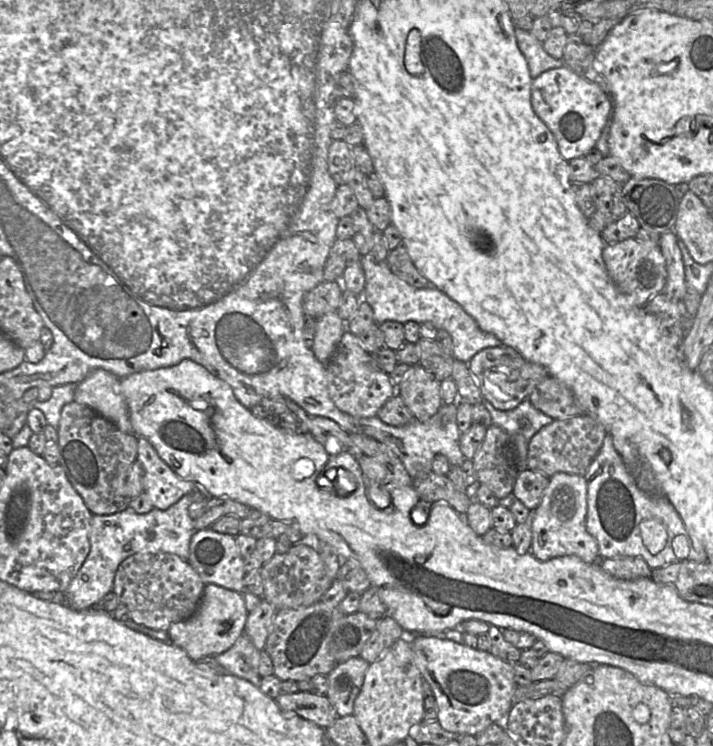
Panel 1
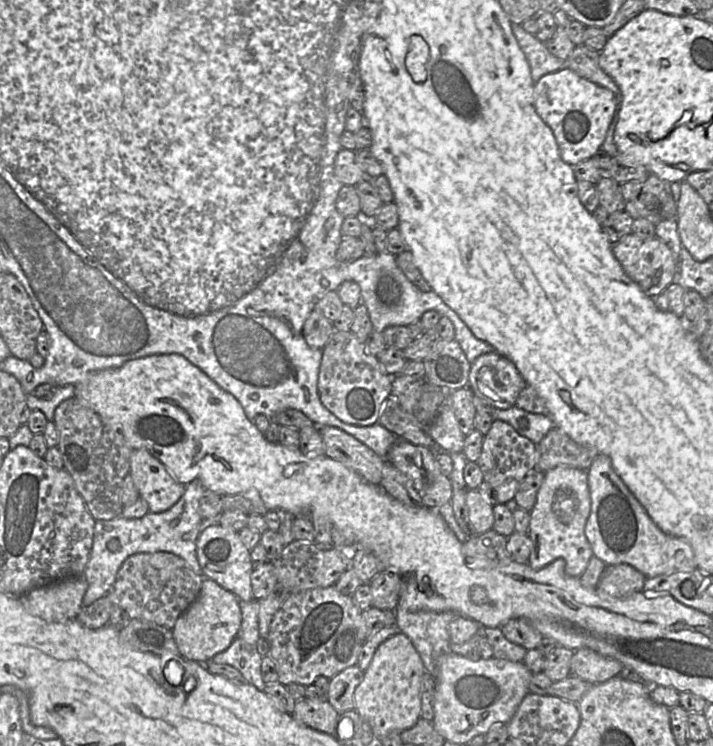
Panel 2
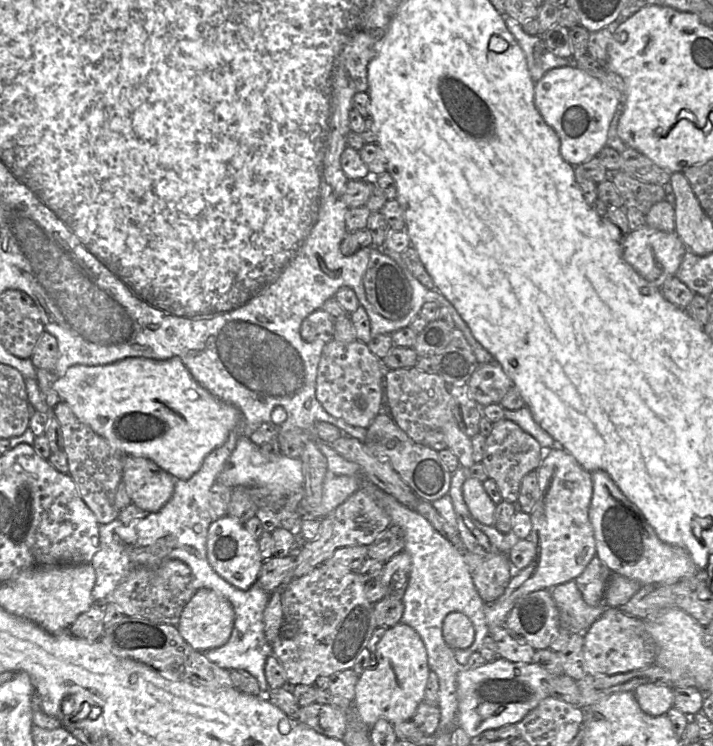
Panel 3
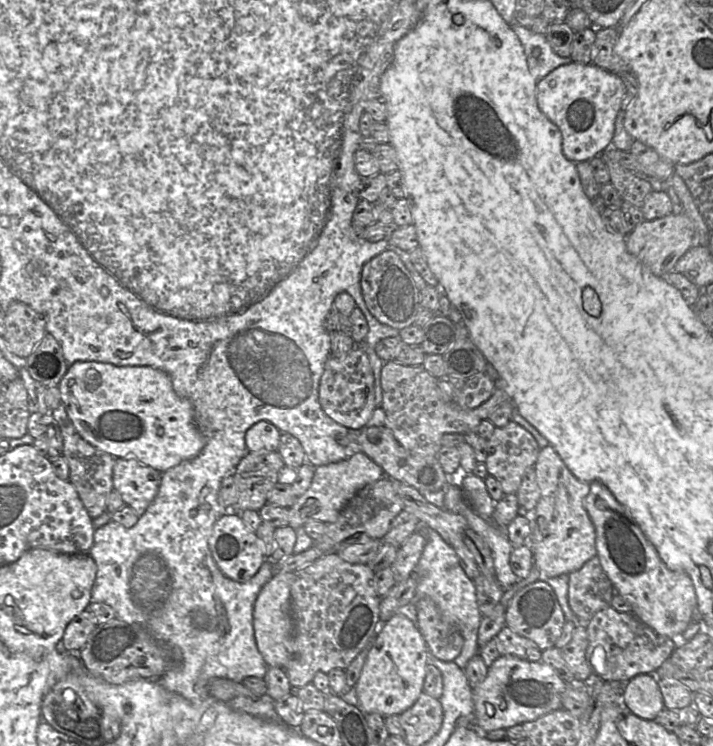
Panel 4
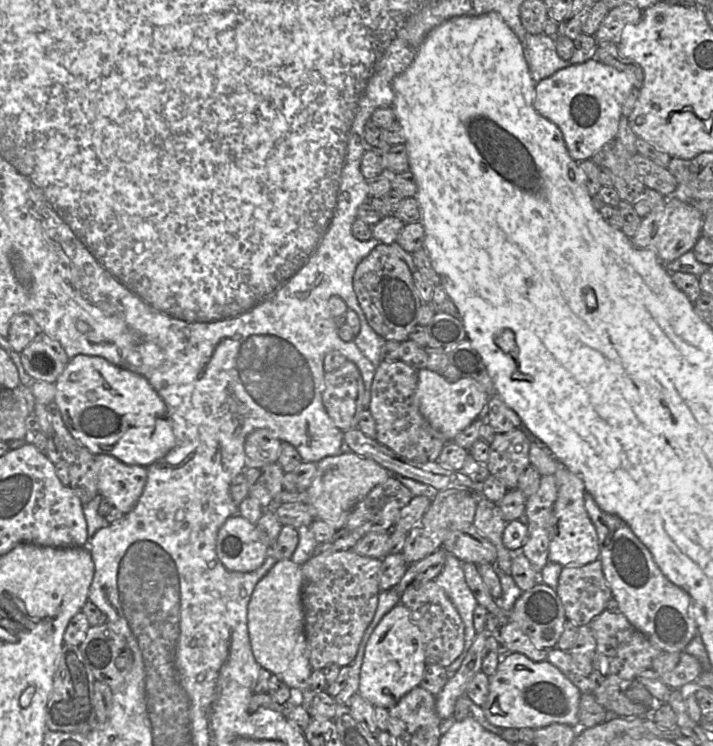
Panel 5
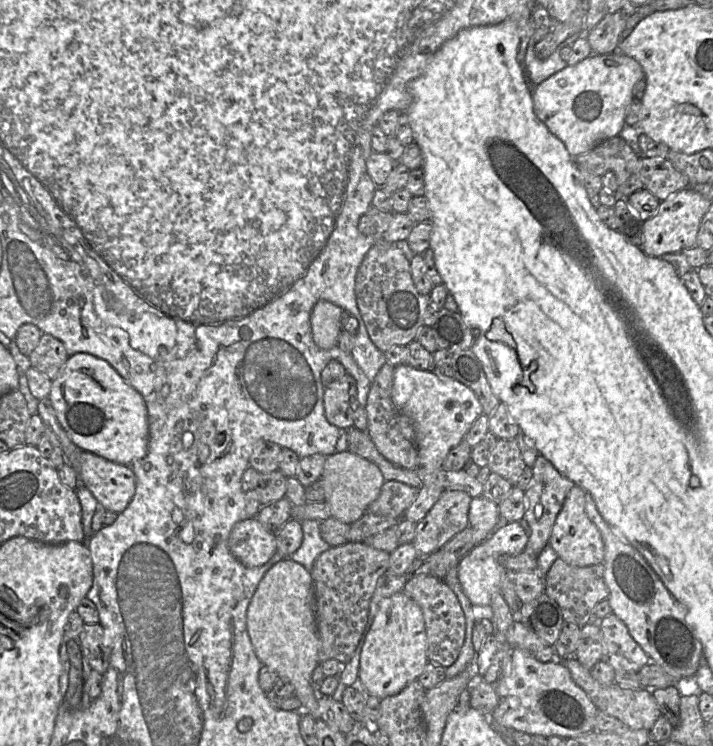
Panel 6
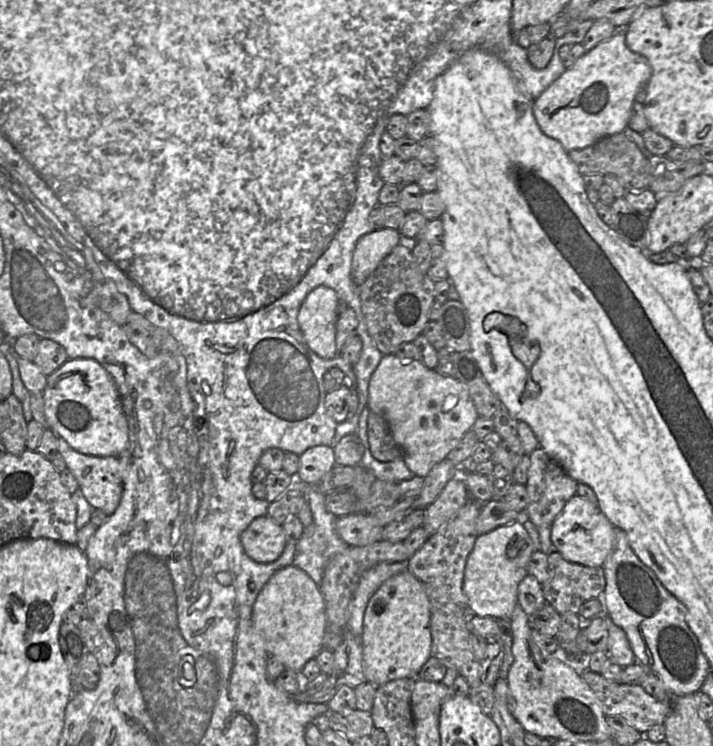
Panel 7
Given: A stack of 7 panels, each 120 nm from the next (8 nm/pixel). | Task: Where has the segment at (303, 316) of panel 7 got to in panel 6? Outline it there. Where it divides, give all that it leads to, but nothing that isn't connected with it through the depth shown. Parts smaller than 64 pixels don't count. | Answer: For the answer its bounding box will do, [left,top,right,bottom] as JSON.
[310,300,343,349]

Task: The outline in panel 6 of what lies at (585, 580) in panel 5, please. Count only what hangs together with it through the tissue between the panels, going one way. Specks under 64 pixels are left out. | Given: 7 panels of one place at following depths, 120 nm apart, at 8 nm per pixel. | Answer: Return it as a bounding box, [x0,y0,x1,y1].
[543,557,609,627]

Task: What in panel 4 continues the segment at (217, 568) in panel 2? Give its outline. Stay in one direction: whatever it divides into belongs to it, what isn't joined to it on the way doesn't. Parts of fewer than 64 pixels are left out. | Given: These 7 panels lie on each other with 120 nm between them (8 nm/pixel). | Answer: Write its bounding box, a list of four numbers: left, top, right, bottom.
[209,514,266,583]

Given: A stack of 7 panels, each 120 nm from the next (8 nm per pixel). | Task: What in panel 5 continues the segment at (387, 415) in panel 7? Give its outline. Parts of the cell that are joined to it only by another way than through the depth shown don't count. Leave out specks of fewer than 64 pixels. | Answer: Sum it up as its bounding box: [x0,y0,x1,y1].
[417,368,490,442]

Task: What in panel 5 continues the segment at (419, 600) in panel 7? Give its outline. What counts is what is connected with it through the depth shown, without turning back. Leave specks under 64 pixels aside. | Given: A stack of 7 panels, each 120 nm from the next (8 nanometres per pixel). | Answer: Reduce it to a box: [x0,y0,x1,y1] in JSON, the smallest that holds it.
[358,602,426,709]

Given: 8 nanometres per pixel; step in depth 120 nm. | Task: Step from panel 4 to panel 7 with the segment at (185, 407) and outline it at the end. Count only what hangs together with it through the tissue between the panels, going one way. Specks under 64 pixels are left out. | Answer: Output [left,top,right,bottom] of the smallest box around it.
[43,358,129,457]

